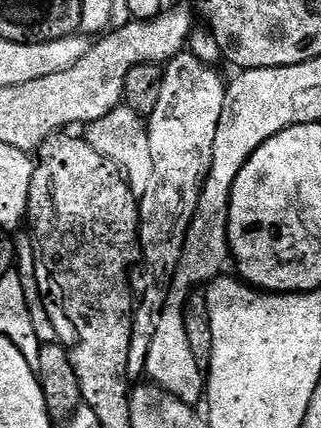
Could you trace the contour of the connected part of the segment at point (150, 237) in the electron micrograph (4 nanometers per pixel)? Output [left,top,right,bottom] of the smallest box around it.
[127,52,227,380]

